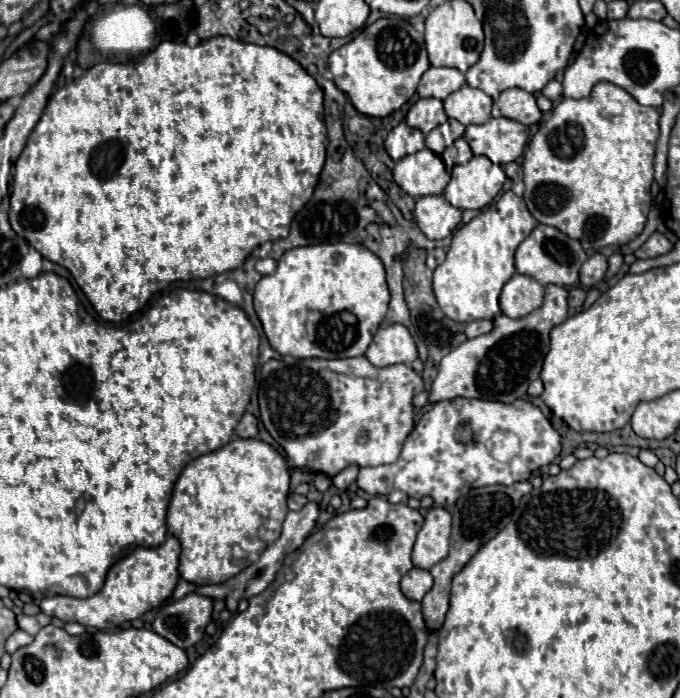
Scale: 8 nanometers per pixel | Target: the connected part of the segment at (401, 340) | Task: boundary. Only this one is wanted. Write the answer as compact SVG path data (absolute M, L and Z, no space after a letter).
M388 325L376 331L368 351L368 361L374 367L388 367L396 363L412 363L418 357L414 339L404 325Z

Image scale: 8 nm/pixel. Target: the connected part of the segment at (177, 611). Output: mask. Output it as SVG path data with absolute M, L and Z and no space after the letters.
M188 593L186 597L160 607L152 627L158 635L180 649L196 645L212 615L212 601L208 597Z

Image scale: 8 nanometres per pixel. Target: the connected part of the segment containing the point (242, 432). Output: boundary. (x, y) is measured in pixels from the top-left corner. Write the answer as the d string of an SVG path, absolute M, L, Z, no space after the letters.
M246 413L240 419L238 427L236 427L236 435L240 439L256 439L258 437L258 421L256 421L256 417L250 415L250 413Z

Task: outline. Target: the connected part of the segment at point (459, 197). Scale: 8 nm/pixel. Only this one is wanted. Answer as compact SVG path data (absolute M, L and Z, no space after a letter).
M472 157L468 163L452 169L444 197L458 209L482 209L494 201L504 181L502 167L494 165L488 157Z

